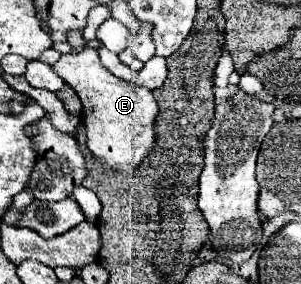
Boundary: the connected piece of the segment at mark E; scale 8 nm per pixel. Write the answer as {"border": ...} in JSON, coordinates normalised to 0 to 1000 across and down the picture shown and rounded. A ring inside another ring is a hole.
{"border":[[[279,169],[246,190],[206,190],[173,232],[179,254],[226,289],[272,352],[272,437],[286,451],[286,521],[352,592],[432,606],[512,528],[512,430],[525,366],[492,310],[452,303],[365,261],[326,204],[326,176]]]}

